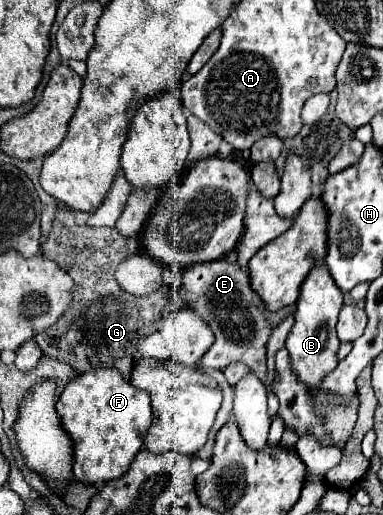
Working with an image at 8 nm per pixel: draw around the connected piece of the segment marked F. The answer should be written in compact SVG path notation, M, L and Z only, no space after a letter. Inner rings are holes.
M95 369L69 381L55 405L75 445L73 477L83 483L107 483L127 473L153 423L149 395L121 377L117 369Z

